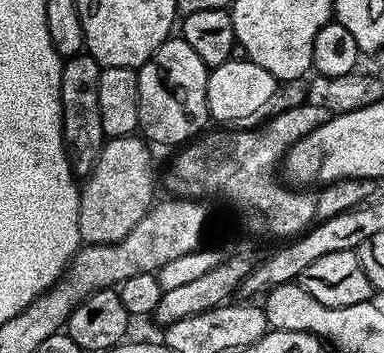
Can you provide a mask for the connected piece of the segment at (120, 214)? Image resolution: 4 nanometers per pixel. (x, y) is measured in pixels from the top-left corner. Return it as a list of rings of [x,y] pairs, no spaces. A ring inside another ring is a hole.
[[[107,141],[90,174],[85,175],[78,203],[78,237],[91,246],[124,240],[155,201],[154,162],[145,141],[138,146],[114,146]]]

